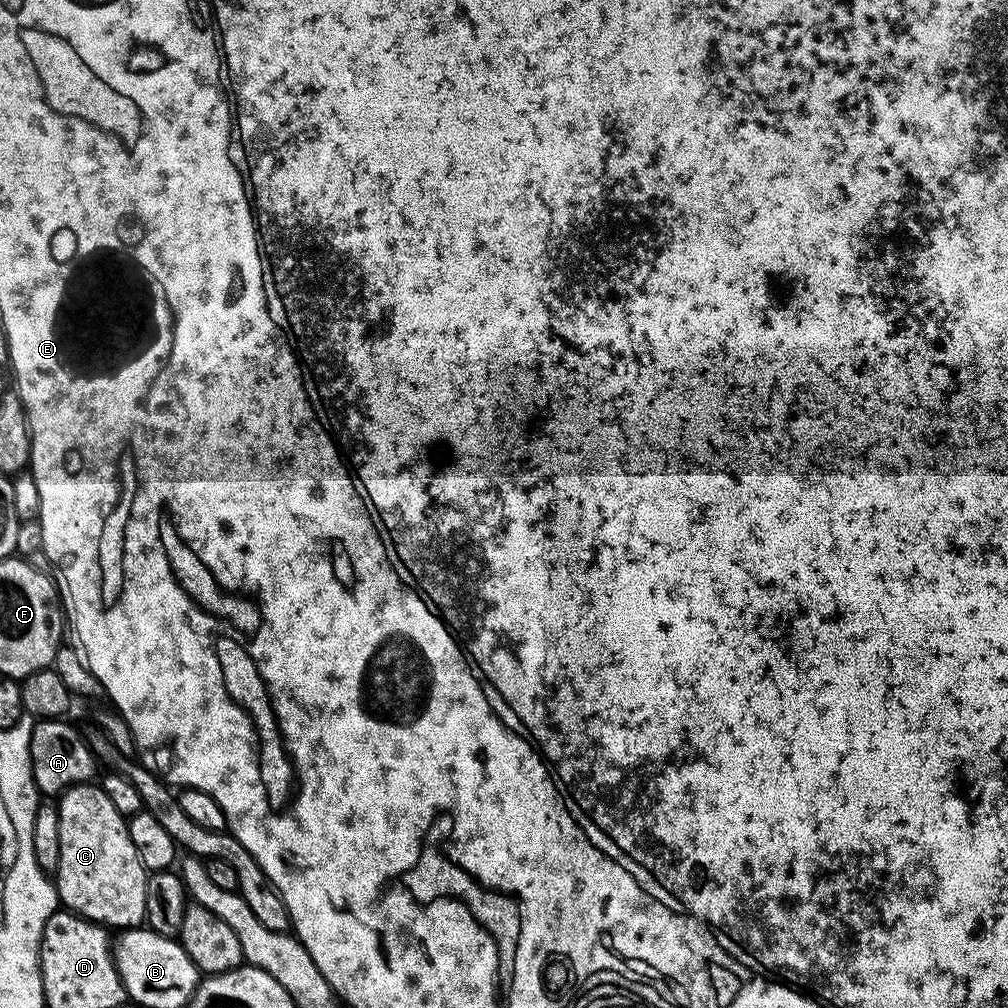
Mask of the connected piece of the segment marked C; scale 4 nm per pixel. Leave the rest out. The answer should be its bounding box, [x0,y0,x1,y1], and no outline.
[54,783,149,930]

